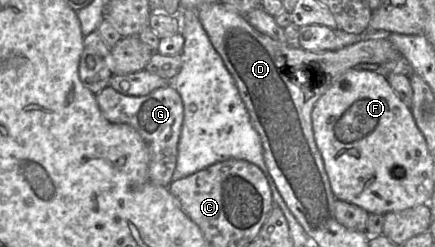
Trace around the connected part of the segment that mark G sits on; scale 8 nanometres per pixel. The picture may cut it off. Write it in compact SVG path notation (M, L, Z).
M169 82L144 96L119 93L107 86L96 95L102 115L112 123L132 126L143 139L149 154L149 178L152 183L168 187L178 156L178 143L183 123L183 103L179 93Z

